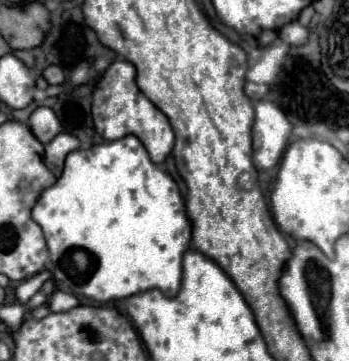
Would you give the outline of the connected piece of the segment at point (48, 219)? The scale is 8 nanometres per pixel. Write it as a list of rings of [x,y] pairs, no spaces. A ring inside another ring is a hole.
[[[129,134],[121,140],[91,146],[89,150],[69,152],[61,176],[41,192],[31,218],[41,226],[47,240],[57,286],[97,302],[121,300],[149,288],[159,288],[167,296],[179,292],[181,260],[191,244],[191,224],[185,216],[177,184],[151,162],[137,136]]]

